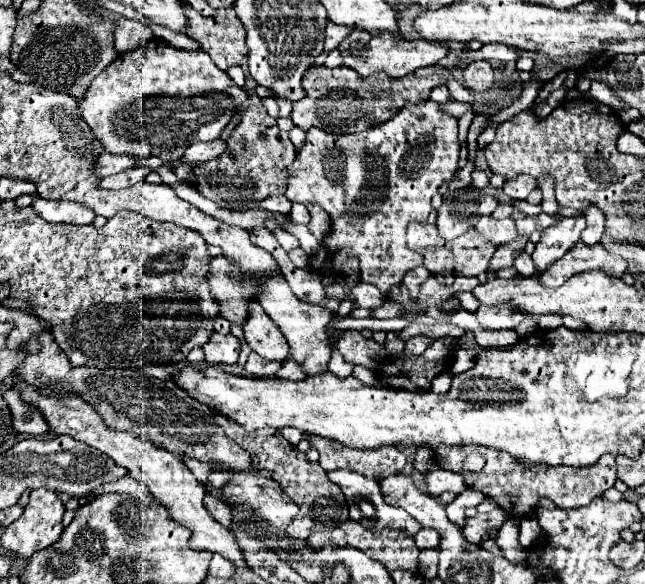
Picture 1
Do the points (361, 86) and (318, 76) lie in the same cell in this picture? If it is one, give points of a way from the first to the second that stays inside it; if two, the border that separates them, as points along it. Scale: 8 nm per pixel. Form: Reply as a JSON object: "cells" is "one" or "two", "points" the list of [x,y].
{"cells":"one","points":[[352,84]]}

